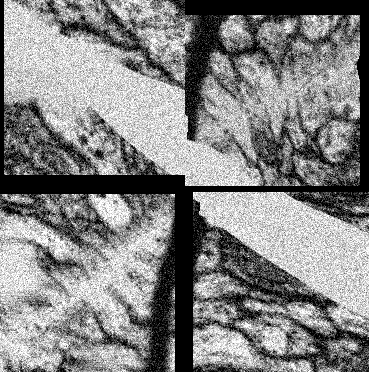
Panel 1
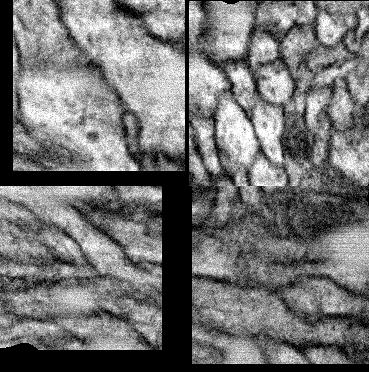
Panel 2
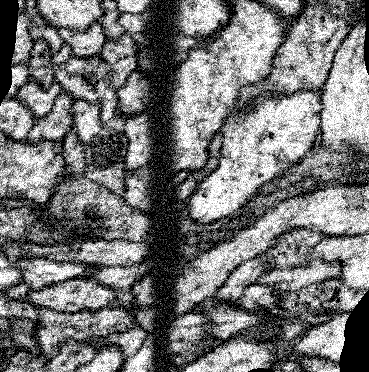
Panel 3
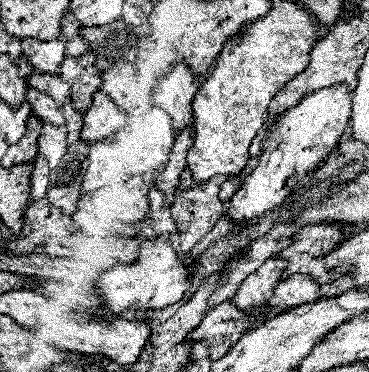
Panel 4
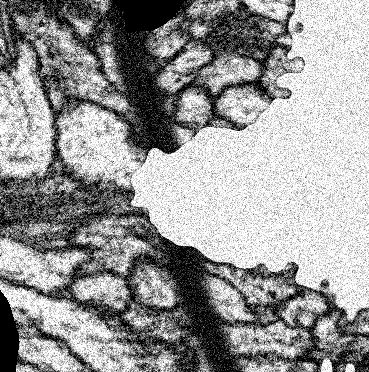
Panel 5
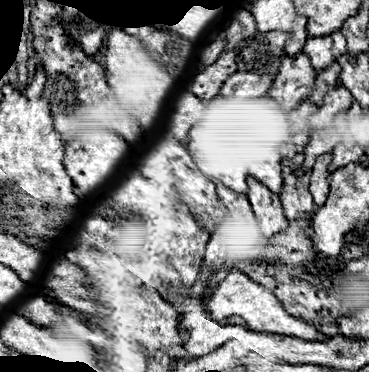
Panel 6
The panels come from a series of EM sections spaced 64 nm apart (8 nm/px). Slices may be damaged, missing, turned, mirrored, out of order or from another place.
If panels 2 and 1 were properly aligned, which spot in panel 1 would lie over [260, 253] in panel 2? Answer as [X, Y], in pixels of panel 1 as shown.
[208, 288]

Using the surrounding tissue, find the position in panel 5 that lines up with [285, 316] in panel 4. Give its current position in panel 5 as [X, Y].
[114, 316]

